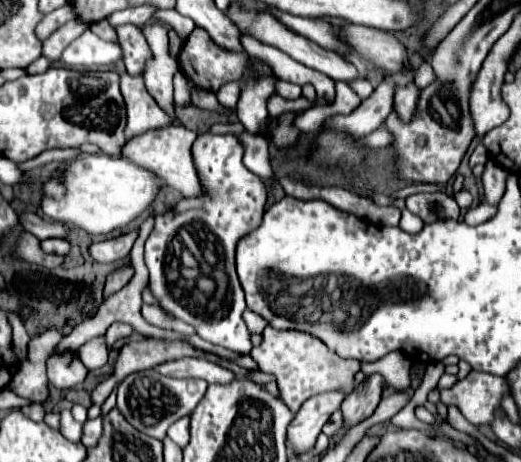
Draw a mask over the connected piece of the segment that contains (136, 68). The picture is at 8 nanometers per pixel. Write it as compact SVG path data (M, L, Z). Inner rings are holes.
M121 24L115 26L115 32L125 54L123 62L127 66L127 72L131 76L139 76L143 72L143 60L151 56L151 52L147 52L147 42L143 40L141 30L135 24Z

